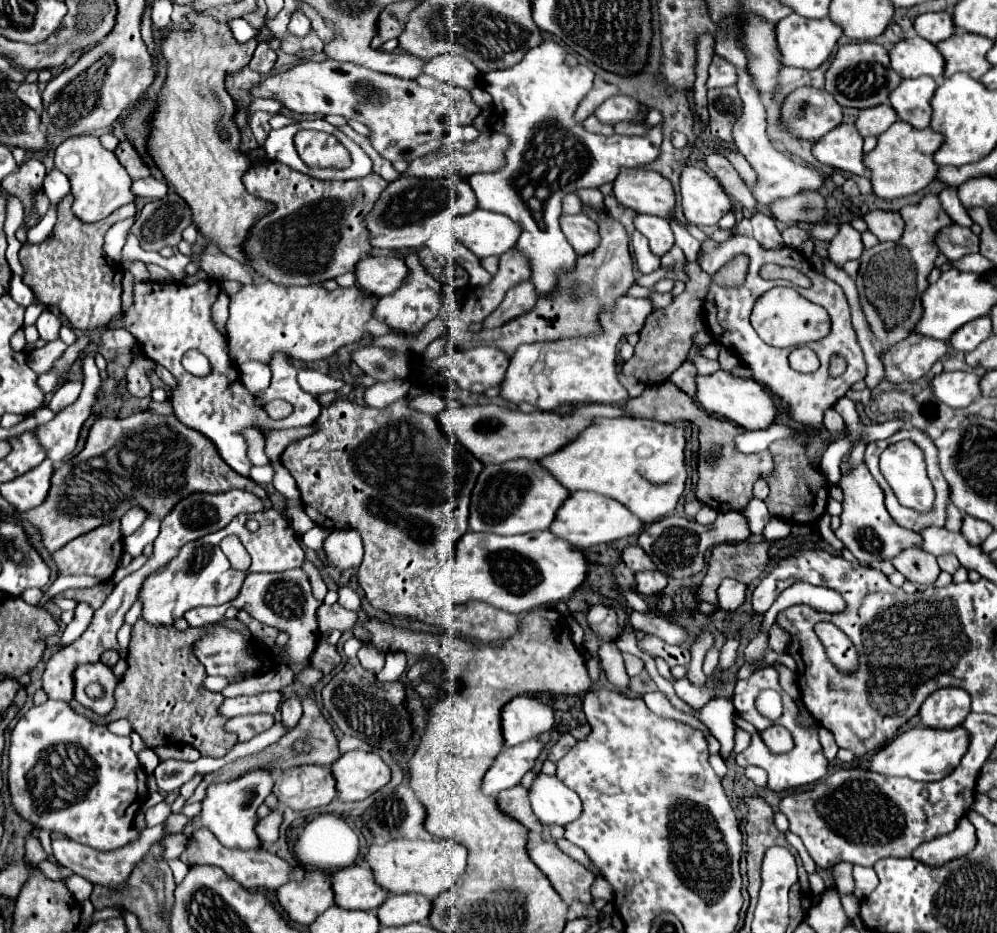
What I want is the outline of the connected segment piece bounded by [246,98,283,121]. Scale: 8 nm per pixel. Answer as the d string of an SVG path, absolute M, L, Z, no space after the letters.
M257 98L252 102L246 120L250 120L250 114L256 111L266 111L272 115L278 114L283 109L282 104L278 100L270 100L267 98Z

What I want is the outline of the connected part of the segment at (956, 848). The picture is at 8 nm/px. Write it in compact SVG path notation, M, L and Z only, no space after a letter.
M964 816L954 832L938 836L938 840L930 840L930 844L920 844L912 858L926 866L942 866L948 864L950 860L956 860L958 856L966 856L966 852L972 852L976 842L978 838L974 826Z

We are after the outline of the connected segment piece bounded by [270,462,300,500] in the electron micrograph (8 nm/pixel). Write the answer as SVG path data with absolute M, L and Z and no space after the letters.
M270 462L276 468L276 476L274 476L274 488L288 500L300 500L300 492L298 486L294 482L294 478L290 476L290 472L286 468L282 468L280 462Z

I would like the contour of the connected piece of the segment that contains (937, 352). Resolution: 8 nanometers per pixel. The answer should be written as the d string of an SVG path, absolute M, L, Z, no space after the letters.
M908 336L880 354L886 380L892 384L916 382L926 376L936 360L948 352L948 344L926 336Z

